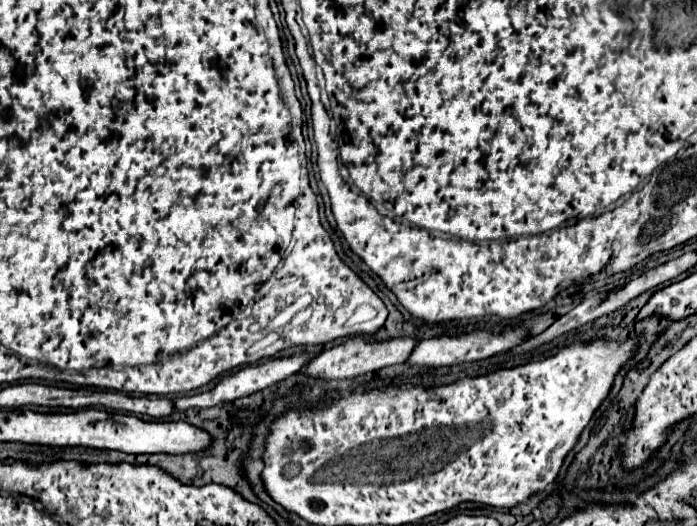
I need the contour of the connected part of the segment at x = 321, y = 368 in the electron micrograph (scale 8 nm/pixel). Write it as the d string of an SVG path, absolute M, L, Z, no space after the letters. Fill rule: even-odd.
M356 336L356 338L350 338L348 342L344 342L340 346L334 346L330 350L320 352L308 366L302 368L302 372L308 376L314 376L314 378L324 378L324 380L354 378L354 376L360 376L366 372L380 370L384 366L406 362L410 352L416 348L416 344L418 344L416 338L390 338L384 342L370 342L364 336Z

